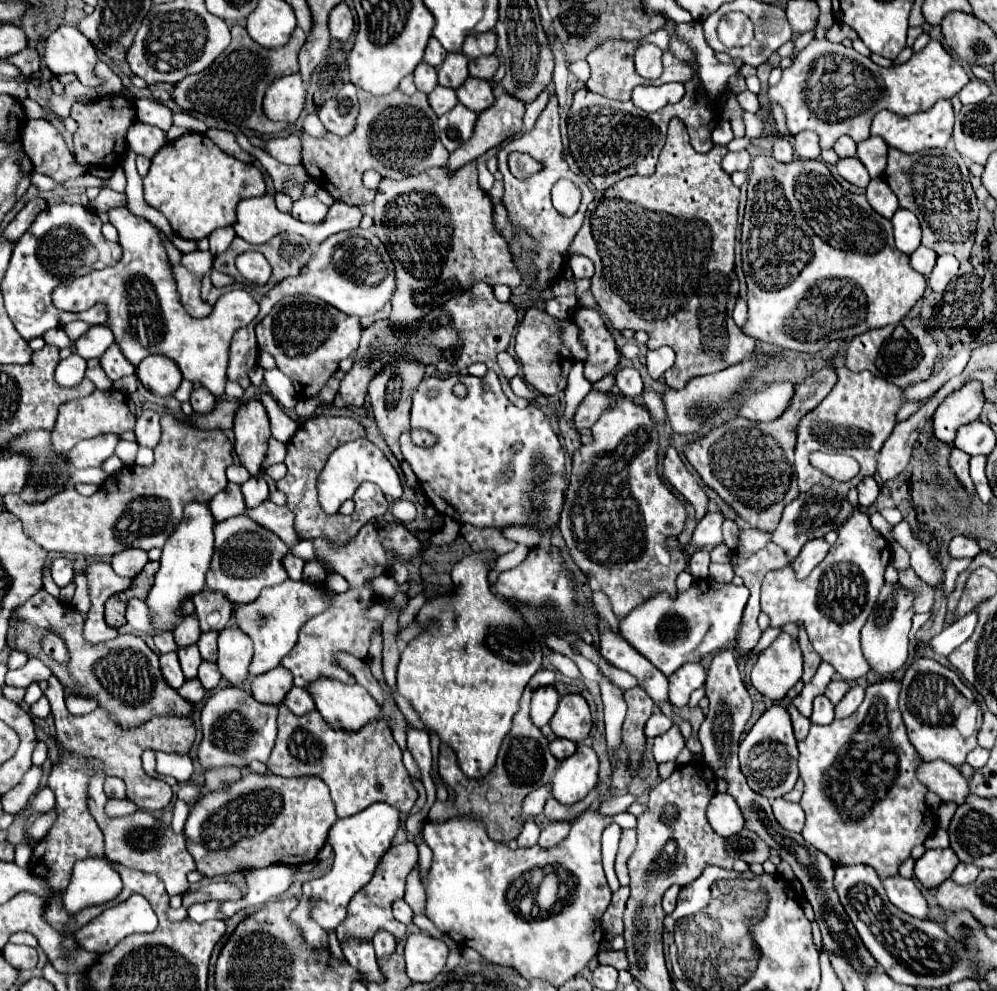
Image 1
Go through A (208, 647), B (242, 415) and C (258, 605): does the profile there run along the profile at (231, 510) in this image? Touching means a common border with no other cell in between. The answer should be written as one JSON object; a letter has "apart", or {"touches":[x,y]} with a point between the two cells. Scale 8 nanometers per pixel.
{"A":"apart","B":"apart","C":"apart"}

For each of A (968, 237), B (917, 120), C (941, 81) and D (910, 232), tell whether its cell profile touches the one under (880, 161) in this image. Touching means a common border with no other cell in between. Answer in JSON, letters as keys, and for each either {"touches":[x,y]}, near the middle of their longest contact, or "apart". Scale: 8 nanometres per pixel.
{"A":{"touches":[886,161]},"B":{"touches":[881,137]},"C":{"touches":[863,140]},"D":"apart"}

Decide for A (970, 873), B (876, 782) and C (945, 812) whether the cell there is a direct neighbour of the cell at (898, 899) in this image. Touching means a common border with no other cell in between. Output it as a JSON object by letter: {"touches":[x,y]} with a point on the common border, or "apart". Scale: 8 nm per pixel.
{"A":"apart","B":{"touches":[890,876]},"C":"apart"}

